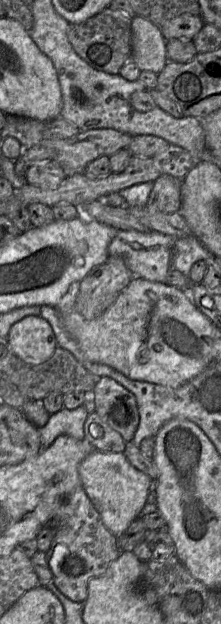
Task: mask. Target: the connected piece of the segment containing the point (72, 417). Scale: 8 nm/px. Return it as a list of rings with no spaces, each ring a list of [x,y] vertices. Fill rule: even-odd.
[[[85,405],[73,410],[63,407],[57,413],[50,414],[47,424],[39,429],[42,449],[49,447],[60,435],[68,435],[77,440],[84,439],[84,423],[87,416]]]

